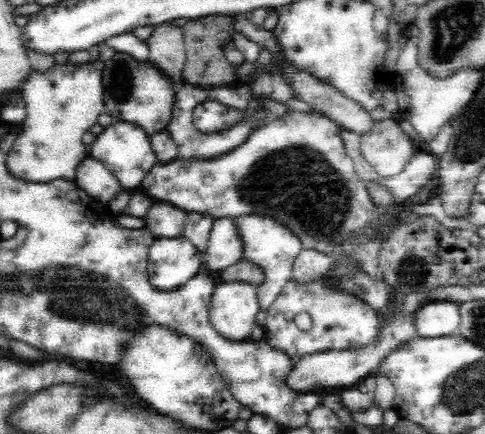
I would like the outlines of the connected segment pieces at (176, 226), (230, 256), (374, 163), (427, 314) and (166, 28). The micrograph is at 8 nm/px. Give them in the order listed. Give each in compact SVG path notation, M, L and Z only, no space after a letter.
M151 199L150 208L143 218L147 230L158 238L176 238L183 234L188 212L172 203Z
M214 219L206 250L202 253L203 263L210 270L224 270L242 259L242 239L238 235L235 219Z
M393 119L376 121L370 132L361 135L360 150L366 162L370 164L374 171L382 178L396 176L404 170L408 162L415 156L412 149L412 139L409 138Z
M455 299L427 302L414 317L416 332L420 337L458 336L460 333L459 303Z
M168 22L154 26L147 40L149 60L158 72L176 85L184 84L182 73L187 61L181 22Z

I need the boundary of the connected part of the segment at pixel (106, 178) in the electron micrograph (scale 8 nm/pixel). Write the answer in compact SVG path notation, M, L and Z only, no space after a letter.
M87 156L76 166L76 184L88 195L94 197L94 200L98 200L102 203L104 208L120 191L124 190L119 186L119 182L115 179L115 176L106 168L104 163L94 160L92 157Z

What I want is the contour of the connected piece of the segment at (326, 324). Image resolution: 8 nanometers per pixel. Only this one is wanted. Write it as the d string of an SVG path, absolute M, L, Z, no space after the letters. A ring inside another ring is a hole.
M290 279L267 310L262 327L270 345L288 353L294 366L300 357L313 352L363 347L377 335L381 323L378 312L368 303L333 288L332 283L300 284ZM300 312L307 312L312 319L312 327L308 331L298 329L294 323Z

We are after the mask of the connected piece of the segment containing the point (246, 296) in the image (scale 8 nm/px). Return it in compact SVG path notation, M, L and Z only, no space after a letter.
M242 281L219 282L211 296L211 325L228 340L250 339L260 311L257 286Z

